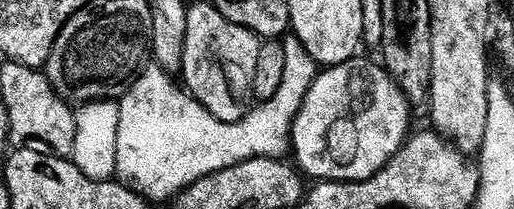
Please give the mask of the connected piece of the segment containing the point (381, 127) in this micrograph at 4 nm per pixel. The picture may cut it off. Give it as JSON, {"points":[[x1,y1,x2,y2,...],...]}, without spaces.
{"points":[[380,63,354,66,329,66,313,81,301,113,293,120,291,137,292,155,297,155,295,164,310,181,360,184,378,176,398,156,410,139,409,100,392,76]]}

